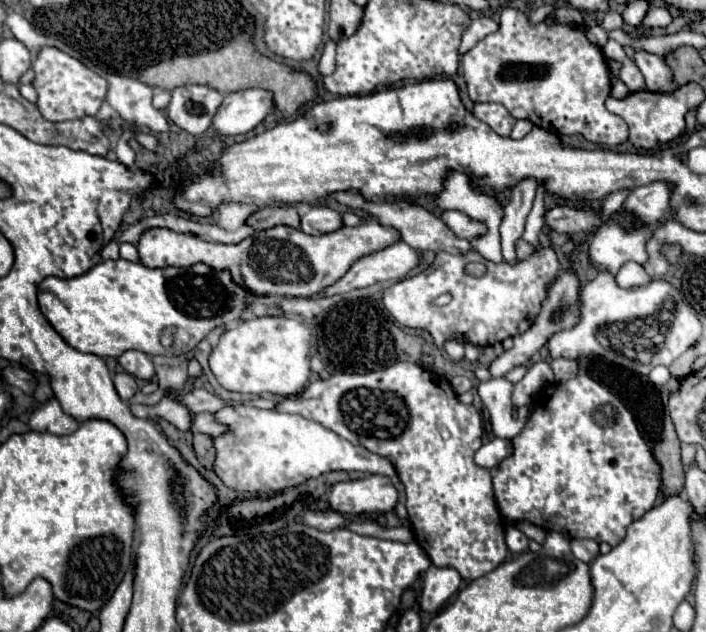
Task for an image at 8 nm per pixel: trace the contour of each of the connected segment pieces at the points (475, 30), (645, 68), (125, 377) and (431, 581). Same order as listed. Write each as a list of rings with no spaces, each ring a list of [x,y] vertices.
[[[475,18],[473,22],[471,22],[471,26],[465,30],[465,34],[463,34],[463,42],[461,42],[461,46],[459,46],[459,52],[461,54],[465,54],[465,52],[469,52],[469,48],[473,48],[479,40],[483,40],[487,34],[493,34],[493,32],[497,32],[497,28],[499,28],[499,24],[497,22],[493,22],[491,18]]]
[[[639,50],[635,54],[635,64],[641,70],[641,74],[645,76],[647,88],[651,92],[671,94],[671,92],[675,92],[679,88],[677,84],[673,84],[673,72],[669,72],[669,66],[665,64],[663,58]]]
[[[127,372],[115,374],[113,382],[115,382],[117,394],[121,396],[121,400],[131,400],[133,394],[137,392],[137,380],[135,380],[135,376],[131,376],[131,374],[127,374]]]
[[[431,566],[425,572],[425,584],[421,594],[421,608],[425,612],[437,612],[461,586],[461,576],[455,568]]]

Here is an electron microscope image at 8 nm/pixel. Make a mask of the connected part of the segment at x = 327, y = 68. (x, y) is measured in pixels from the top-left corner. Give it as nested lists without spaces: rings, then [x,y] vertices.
[[[329,40],[323,48],[323,56],[319,60],[319,74],[329,76],[335,72],[335,44]]]

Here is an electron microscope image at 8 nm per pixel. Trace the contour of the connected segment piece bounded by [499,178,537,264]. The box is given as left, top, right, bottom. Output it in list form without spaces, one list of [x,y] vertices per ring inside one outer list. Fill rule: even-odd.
[[[531,178],[521,180],[517,186],[513,186],[511,202],[503,210],[503,222],[501,222],[499,234],[501,234],[503,260],[509,264],[519,262],[519,258],[515,254],[515,242],[523,236],[525,220],[531,212],[533,200],[535,200],[535,190],[537,190],[535,180],[531,180]]]

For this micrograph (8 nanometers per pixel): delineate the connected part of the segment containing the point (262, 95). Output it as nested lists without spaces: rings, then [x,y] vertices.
[[[249,88],[227,94],[213,116],[211,130],[221,136],[237,136],[251,132],[275,108],[273,96],[261,88]]]

